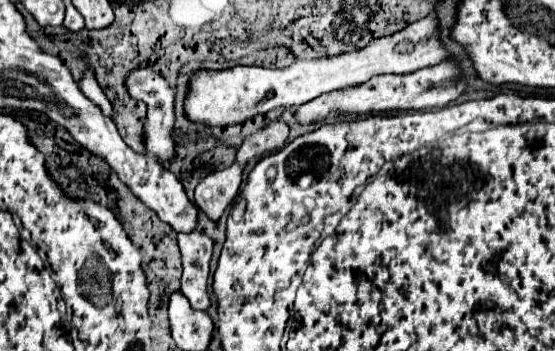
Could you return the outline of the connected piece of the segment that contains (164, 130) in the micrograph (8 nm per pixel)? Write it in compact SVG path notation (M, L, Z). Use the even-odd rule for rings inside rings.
M142 67L134 69L126 81L126 91L134 99L140 99L148 105L148 119L146 119L146 151L154 153L158 159L168 159L174 155L174 143L172 143L172 127L174 127L174 99L176 93L168 85L168 81L154 69Z

